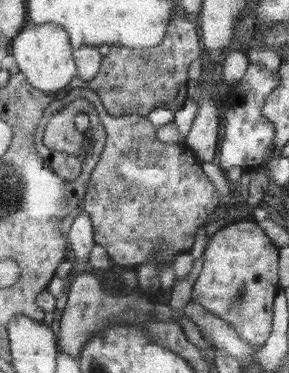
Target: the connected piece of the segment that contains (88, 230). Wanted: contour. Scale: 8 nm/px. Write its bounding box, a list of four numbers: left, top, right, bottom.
[68,210,96,264]

